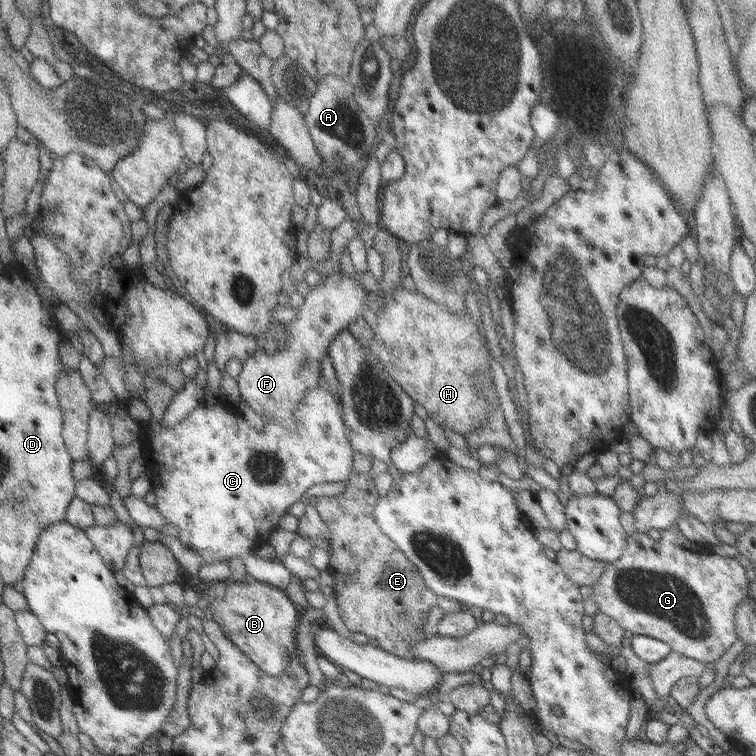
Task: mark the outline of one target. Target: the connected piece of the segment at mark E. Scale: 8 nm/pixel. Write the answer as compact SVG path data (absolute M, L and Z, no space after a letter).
M349 472L341 488L343 492L337 495L305 498L329 530L332 553L328 555L326 570L336 583L332 594L339 618L349 633L363 634L388 654L415 660L409 648L433 635L422 624L422 619L429 608L436 606L436 596L424 585L415 566L379 530L372 512L380 497L373 488L370 474Z

